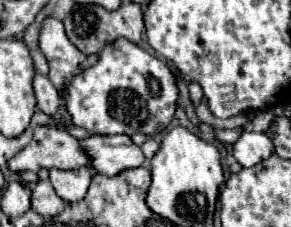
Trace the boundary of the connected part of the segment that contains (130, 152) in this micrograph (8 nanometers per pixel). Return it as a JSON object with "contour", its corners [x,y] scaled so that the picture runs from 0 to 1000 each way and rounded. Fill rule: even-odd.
{"contour":[[[430,590],[402,599],[306,599],[271,617],[278,661],[306,687],[306,722],[368,775],[395,775],[416,749],[471,740],[498,714],[498,687],[478,643]]]}

